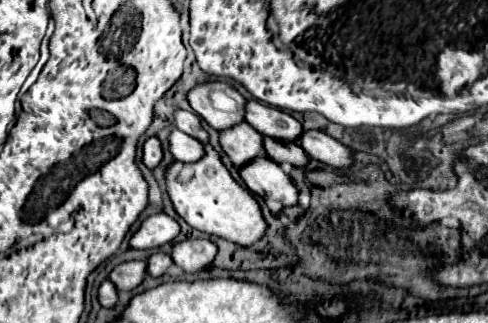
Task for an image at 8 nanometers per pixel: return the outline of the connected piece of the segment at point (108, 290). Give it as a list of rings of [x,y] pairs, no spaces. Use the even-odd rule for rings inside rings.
[[[104,279],[98,287],[98,301],[100,301],[102,307],[114,307],[116,301],[118,301],[118,293],[108,279]]]

